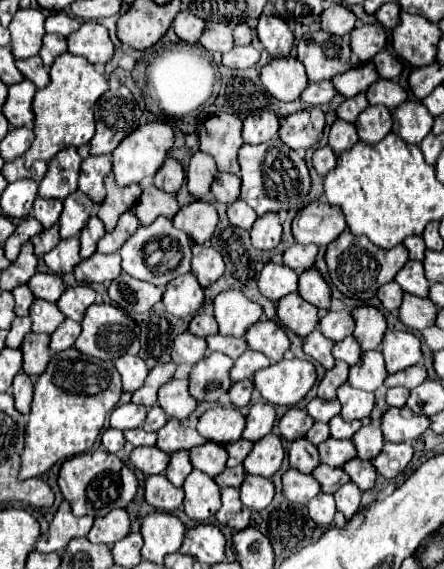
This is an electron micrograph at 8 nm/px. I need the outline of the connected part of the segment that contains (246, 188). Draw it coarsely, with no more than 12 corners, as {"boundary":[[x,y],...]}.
{"boundary":[[282,142],[238,152],[258,216],[308,204],[304,158]]}

